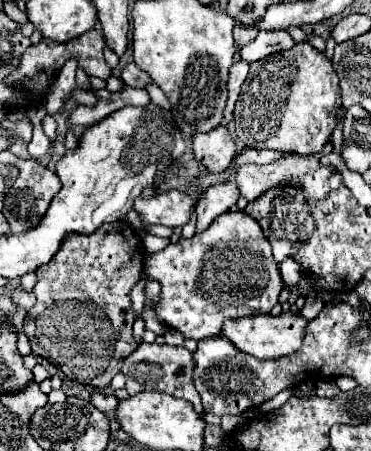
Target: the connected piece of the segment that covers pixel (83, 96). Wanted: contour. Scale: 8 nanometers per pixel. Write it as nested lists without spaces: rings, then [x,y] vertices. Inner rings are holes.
[[[75,87],[75,89],[72,91],[71,97],[78,103],[87,106],[94,106],[99,101],[99,98],[97,98],[97,96],[95,96],[95,94],[93,94],[91,91],[82,90],[78,87]]]

